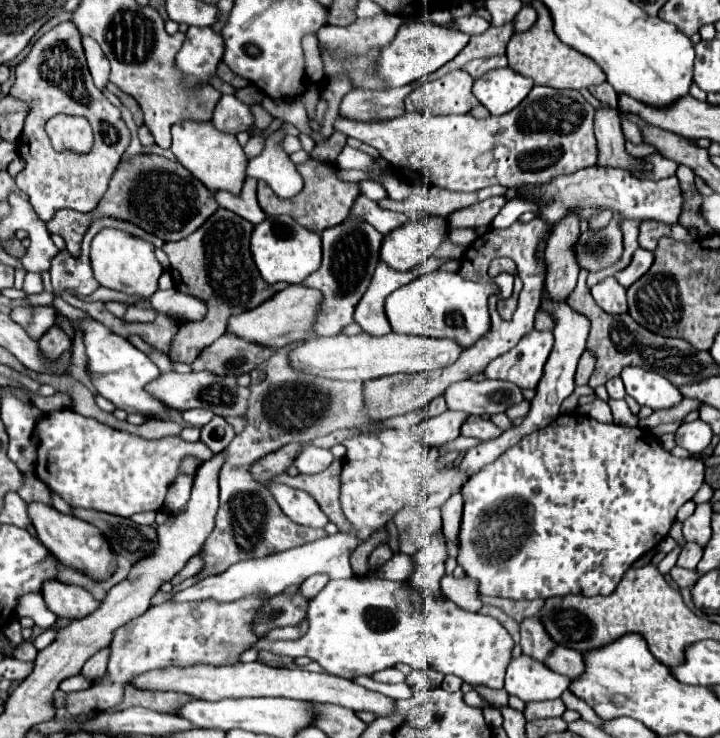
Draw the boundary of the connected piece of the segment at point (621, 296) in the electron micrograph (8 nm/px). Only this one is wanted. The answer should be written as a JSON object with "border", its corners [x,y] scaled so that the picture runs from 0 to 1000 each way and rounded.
{"border":[[[842,377],[822,390],[822,401],[828,412],[842,425],[864,425],[872,420],[869,415],[869,390],[861,388],[853,377]]]}

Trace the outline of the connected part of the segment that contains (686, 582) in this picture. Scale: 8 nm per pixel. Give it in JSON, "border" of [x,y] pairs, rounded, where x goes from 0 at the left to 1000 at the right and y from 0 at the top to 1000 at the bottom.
{"border":[[[936,767],[933,775],[931,775],[931,780],[933,780],[933,783],[942,789],[942,794],[947,794],[947,797],[961,797],[964,789],[969,786],[967,772],[953,772],[953,770],[944,770],[944,767]]]}

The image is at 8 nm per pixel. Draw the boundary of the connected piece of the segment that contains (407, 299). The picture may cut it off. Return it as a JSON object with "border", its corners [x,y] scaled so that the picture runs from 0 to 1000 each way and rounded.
{"border":[[[603,366],[542,398],[536,404],[533,420],[547,450],[594,458],[631,458],[644,472],[653,472],[681,444],[678,401],[683,396],[683,385],[647,379],[639,369]]]}

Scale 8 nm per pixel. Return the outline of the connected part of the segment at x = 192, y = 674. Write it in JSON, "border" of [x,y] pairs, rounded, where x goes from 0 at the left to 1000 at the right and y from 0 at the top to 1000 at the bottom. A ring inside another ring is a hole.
{"border":[[[344,897],[344,900],[328,900],[328,902],[264,902],[264,905],[228,905],[228,908],[208,908],[203,913],[194,913],[183,924],[194,935],[242,935],[242,938],[258,938],[264,943],[272,943],[278,949],[308,949],[308,946],[350,946],[350,943],[394,943],[394,946],[411,946],[411,949],[428,949],[428,951],[444,951],[444,954],[469,954],[478,959],[486,959],[492,965],[511,962],[522,970],[542,970],[547,965],[547,949],[539,943],[531,943],[525,938],[514,938],[489,921],[458,916],[453,911],[425,911],[417,905],[378,905],[364,897]]]}

